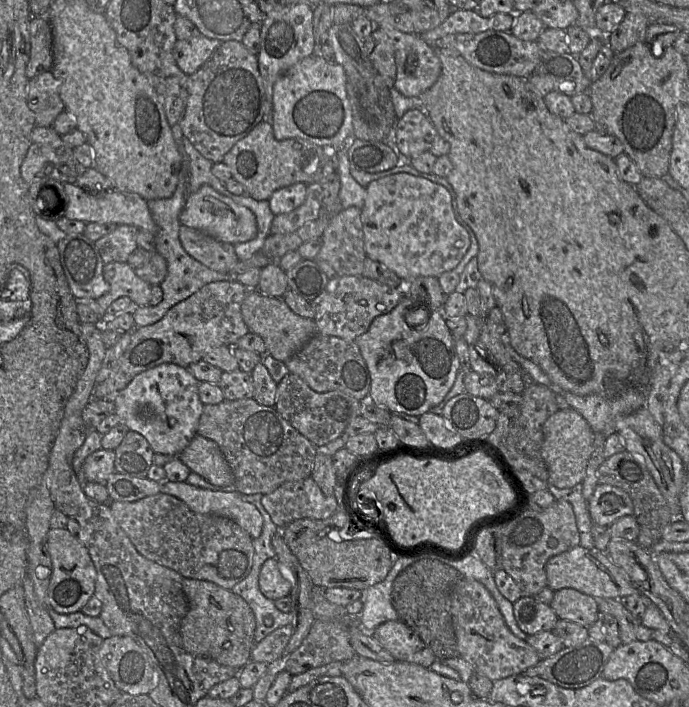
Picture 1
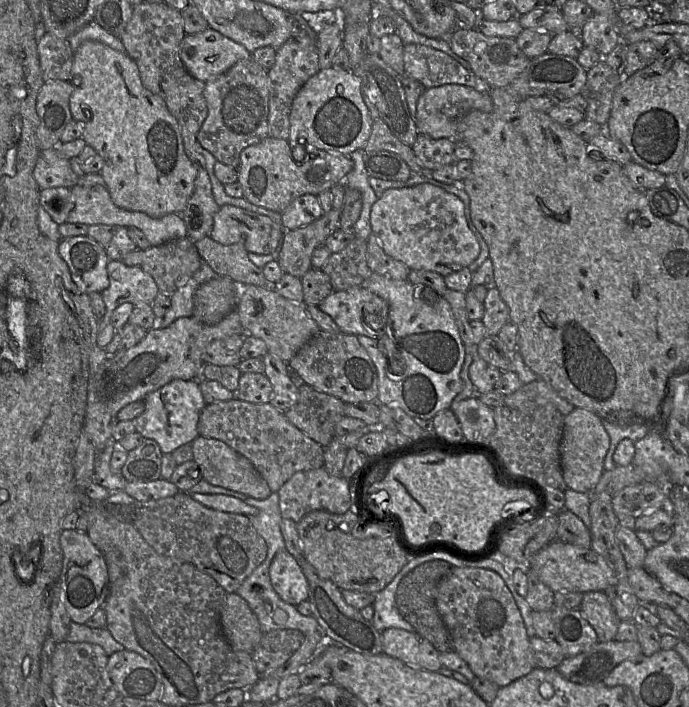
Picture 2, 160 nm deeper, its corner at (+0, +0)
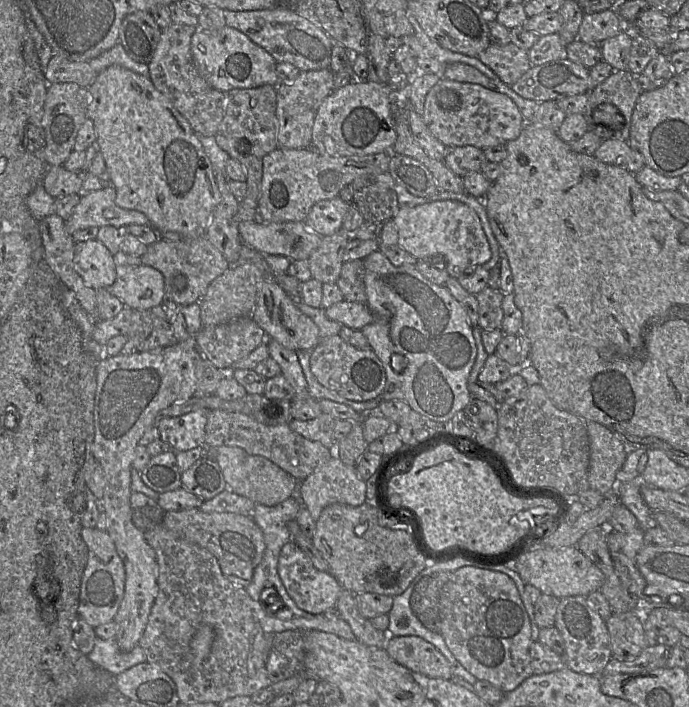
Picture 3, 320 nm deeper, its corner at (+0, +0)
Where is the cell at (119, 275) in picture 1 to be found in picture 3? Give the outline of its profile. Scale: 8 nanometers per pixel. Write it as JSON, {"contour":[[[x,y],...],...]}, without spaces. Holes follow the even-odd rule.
{"contour":[[[142,264],[116,266],[115,282],[106,289],[133,310],[151,311],[166,298],[162,273]]]}

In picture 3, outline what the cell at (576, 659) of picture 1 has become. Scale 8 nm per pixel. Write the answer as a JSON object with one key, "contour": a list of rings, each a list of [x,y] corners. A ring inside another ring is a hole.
{"contour":[[[662,644],[648,646],[631,661],[619,661],[612,658],[605,666],[601,677],[617,673],[643,673],[658,668],[666,668],[668,657],[669,647]]]}

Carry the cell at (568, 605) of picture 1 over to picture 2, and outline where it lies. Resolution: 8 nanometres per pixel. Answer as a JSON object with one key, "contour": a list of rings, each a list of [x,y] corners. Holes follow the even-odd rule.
{"contour":[[[605,591],[583,593],[579,610],[583,618],[594,628],[598,641],[615,640],[621,621]]]}

